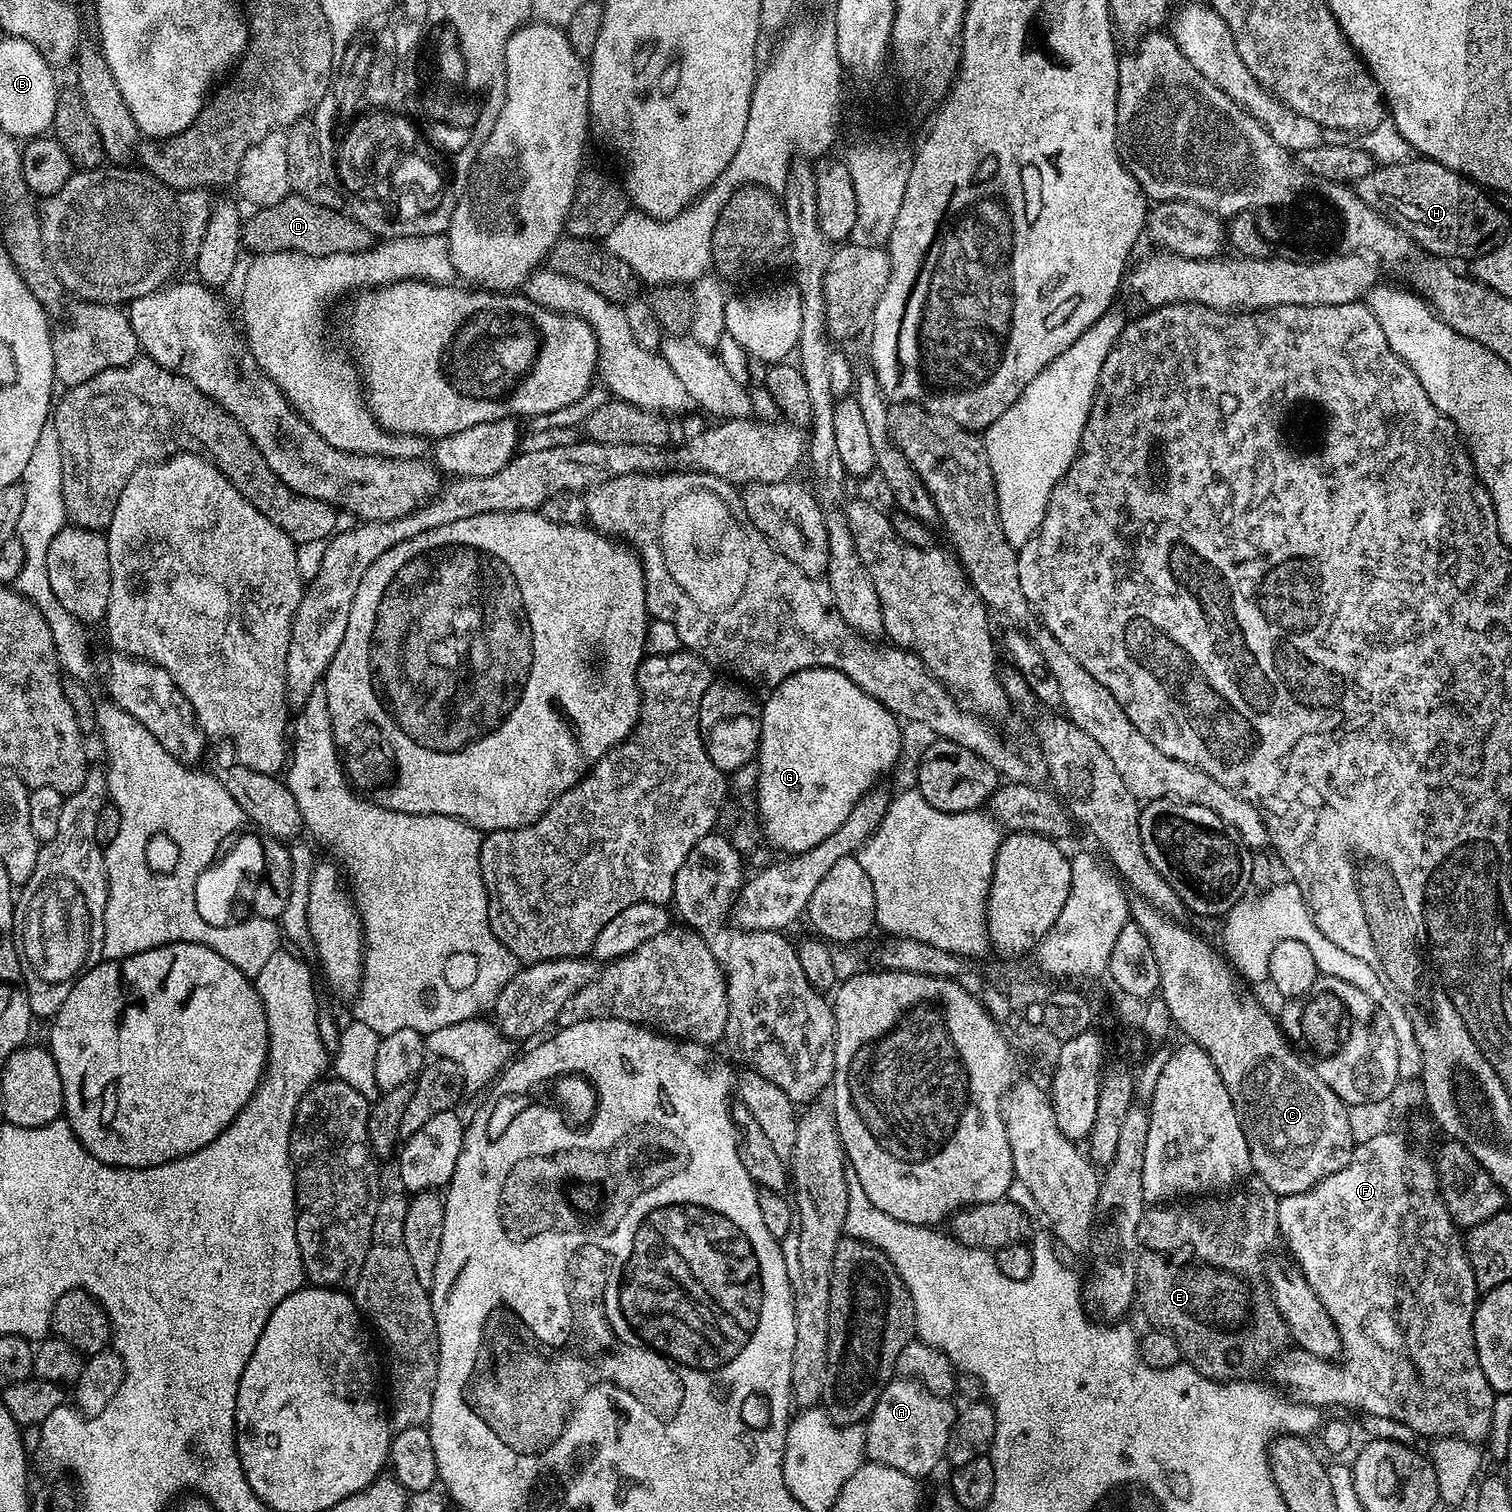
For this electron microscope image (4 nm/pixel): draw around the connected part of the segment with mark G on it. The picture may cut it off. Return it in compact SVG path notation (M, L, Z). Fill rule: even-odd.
M833 668L802 670L798 674L786 678L781 684L775 685L769 692L772 693L769 694L768 701L764 700L762 704L763 716L761 718L761 738L758 753L760 776L755 777L756 808L760 812L760 825L764 827L764 840L767 843L772 843L776 848L781 848L784 851L781 853L795 854L818 846L818 842L830 838L830 834L834 834L834 830L838 830L838 826L842 826L842 822L846 822L846 818L850 818L850 812L854 810L858 801L873 791L879 785L876 783L899 762L900 747L904 744L904 736L900 733L901 721L889 708L882 706L880 700L875 700L873 696L866 694L866 690L854 686L854 682L850 682L850 678L846 678L846 674Z

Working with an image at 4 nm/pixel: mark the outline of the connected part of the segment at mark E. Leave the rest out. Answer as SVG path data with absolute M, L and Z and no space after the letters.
M1255 1174L1241 1179L1231 1190L1223 1194L1208 1194L1203 1198L1193 1199L1191 1202L1165 1202L1159 1206L1145 1207L1142 1214L1142 1222L1138 1222L1138 1234L1136 1235L1136 1299L1138 1308L1141 1308L1155 1327L1161 1332L1169 1332L1178 1342L1181 1357L1198 1374L1217 1382L1227 1382L1229 1380L1247 1380L1255 1377L1255 1372L1265 1371L1266 1366L1285 1351L1290 1337L1286 1322L1282 1322L1282 1314L1272 1301L1272 1292L1268 1288L1268 1280L1264 1277L1266 1267L1266 1257L1268 1251L1275 1246L1276 1240L1281 1239L1280 1227L1278 1226L1278 1197L1262 1178Z

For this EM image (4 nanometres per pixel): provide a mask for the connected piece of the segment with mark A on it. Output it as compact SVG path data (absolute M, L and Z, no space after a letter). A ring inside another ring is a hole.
M889 1380L866 1421L865 1457L871 1463L884 1465L893 1473L905 1472L908 1478L930 1475L939 1466L940 1460L942 1464L945 1459L946 1442L958 1415L958 1408L952 1402L951 1399L935 1396L919 1380Z

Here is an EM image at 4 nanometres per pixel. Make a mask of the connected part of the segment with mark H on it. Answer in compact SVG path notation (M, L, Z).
M1405 158L1394 164L1384 164L1360 181L1358 191L1373 213L1382 214L1383 219L1396 225L1415 247L1417 244L1418 247L1425 248L1428 251L1425 253L1432 258L1449 262L1471 262L1476 257L1494 250L1510 230L1510 217L1485 189L1433 160Z

